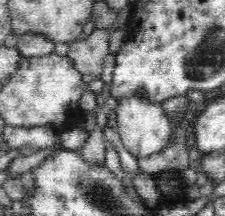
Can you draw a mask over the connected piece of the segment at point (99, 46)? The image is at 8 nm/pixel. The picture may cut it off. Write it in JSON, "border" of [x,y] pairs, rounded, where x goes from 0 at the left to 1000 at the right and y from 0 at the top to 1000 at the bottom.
{"border":[[[422,134],[387,176],[311,204],[307,269],[382,384],[449,352],[467,259],[489,245],[489,157],[489,134]]]}

